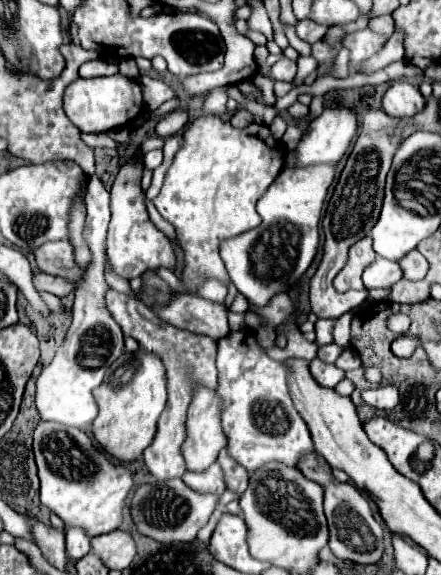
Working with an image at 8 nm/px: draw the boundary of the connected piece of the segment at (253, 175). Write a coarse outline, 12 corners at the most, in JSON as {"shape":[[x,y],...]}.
{"shape":[[264,124],[186,126],[154,206],[184,284],[230,282],[218,246],[262,222],[284,164]]}

